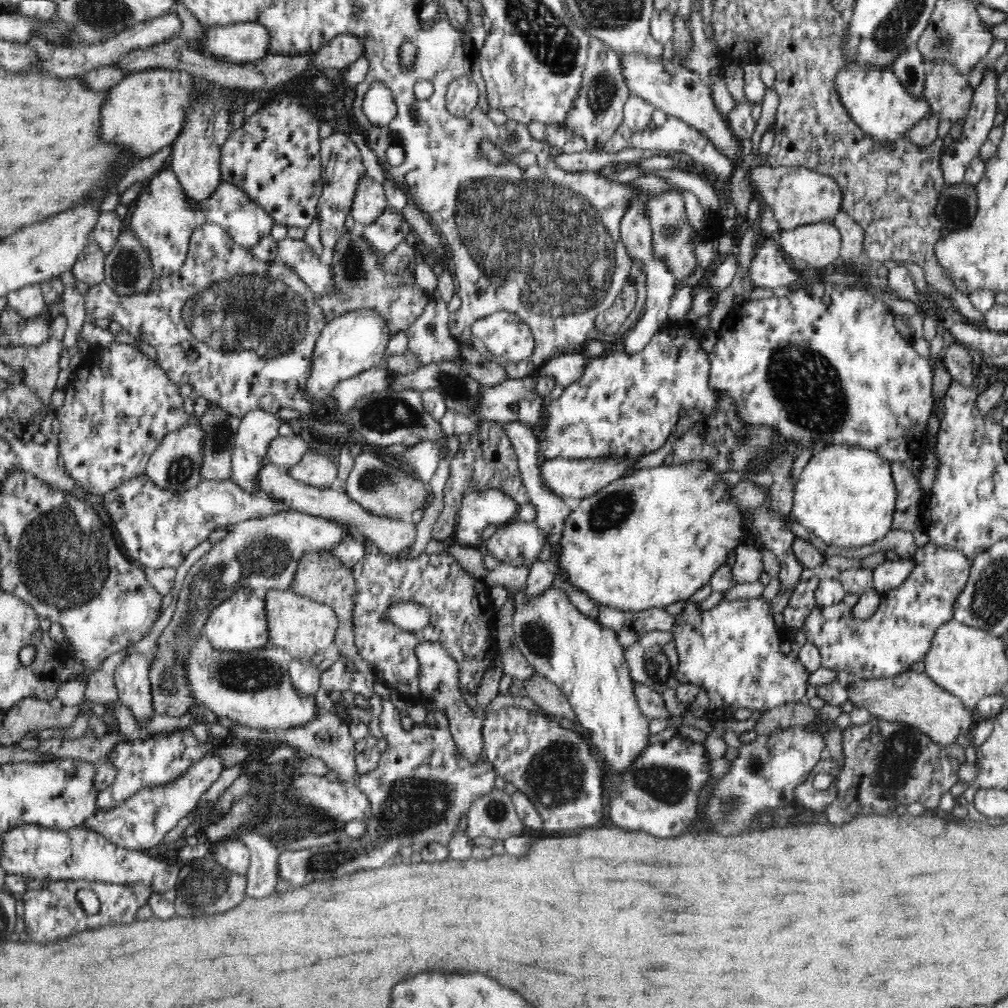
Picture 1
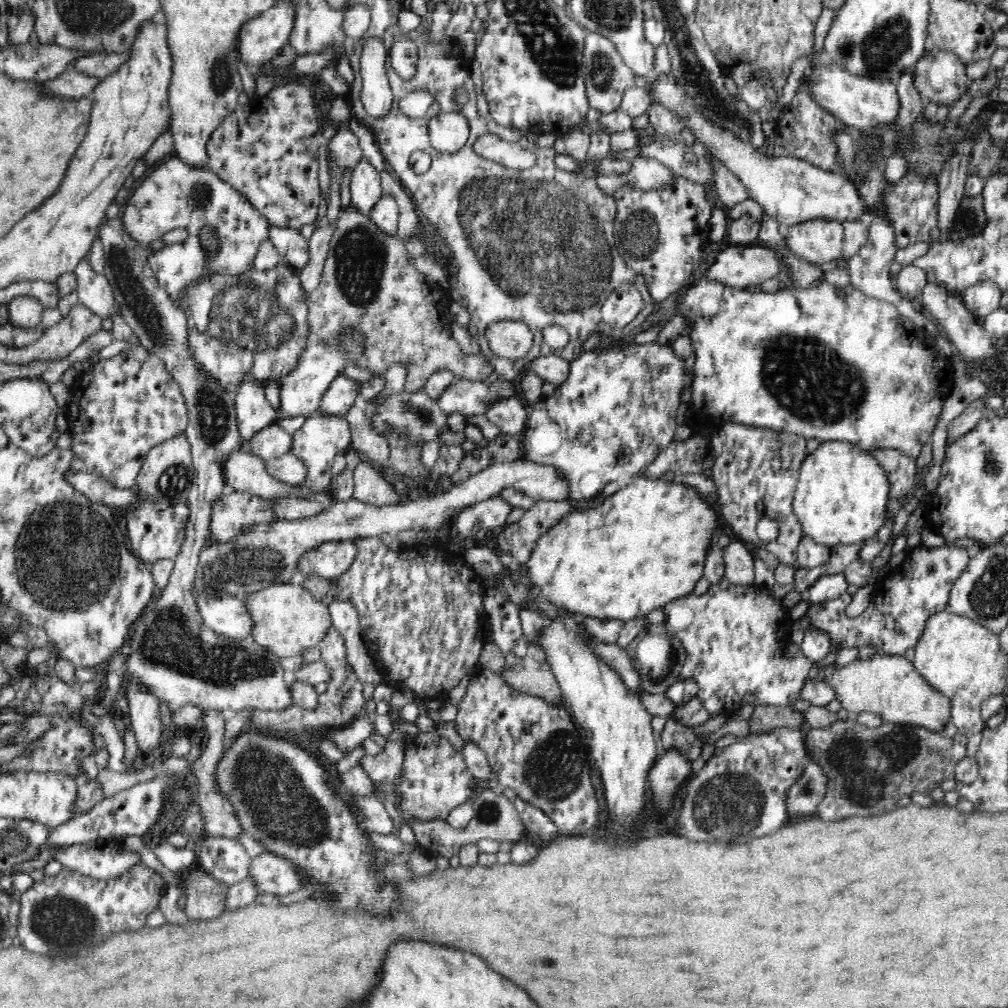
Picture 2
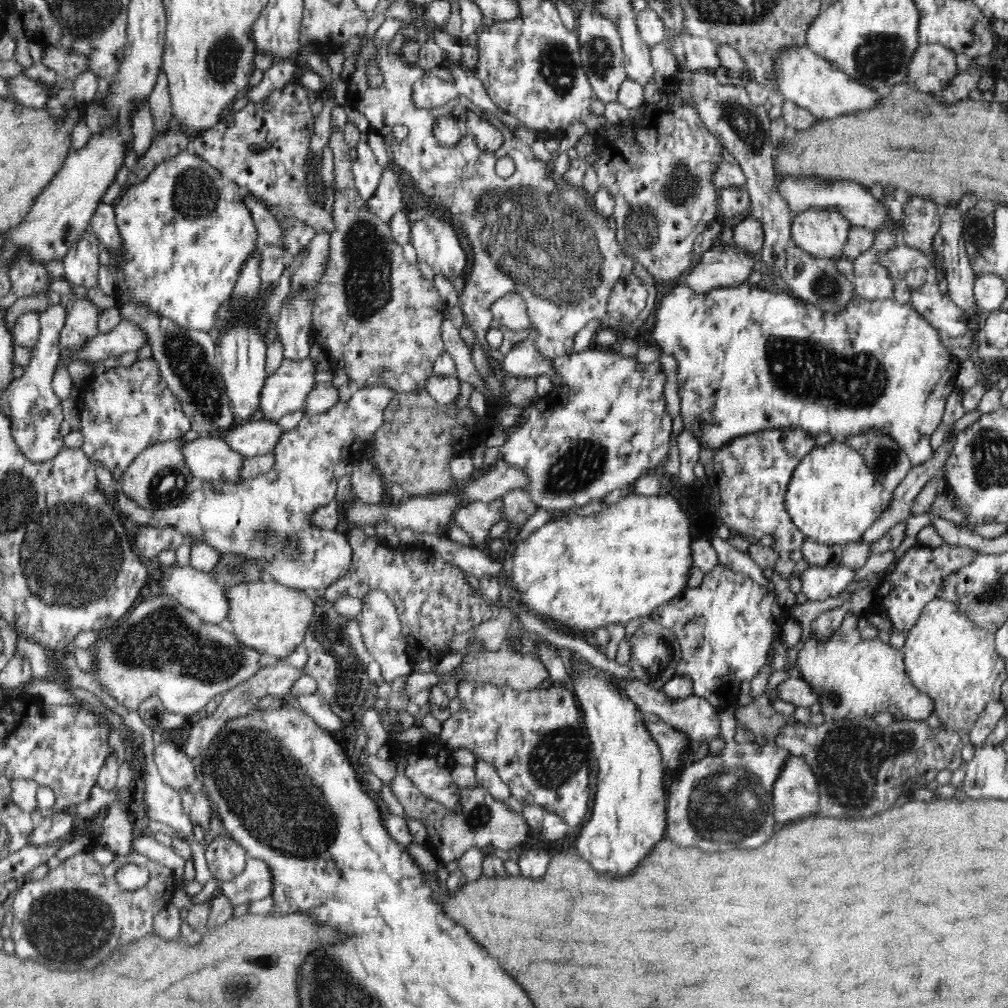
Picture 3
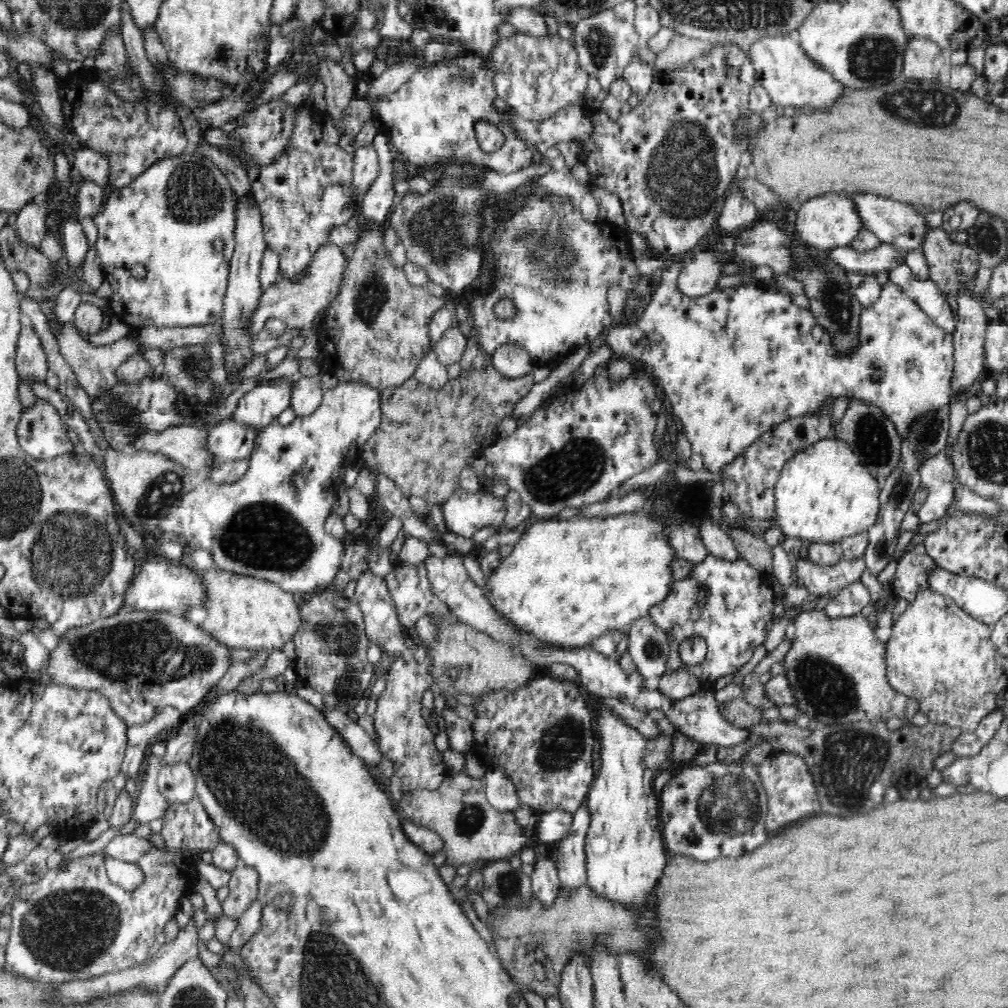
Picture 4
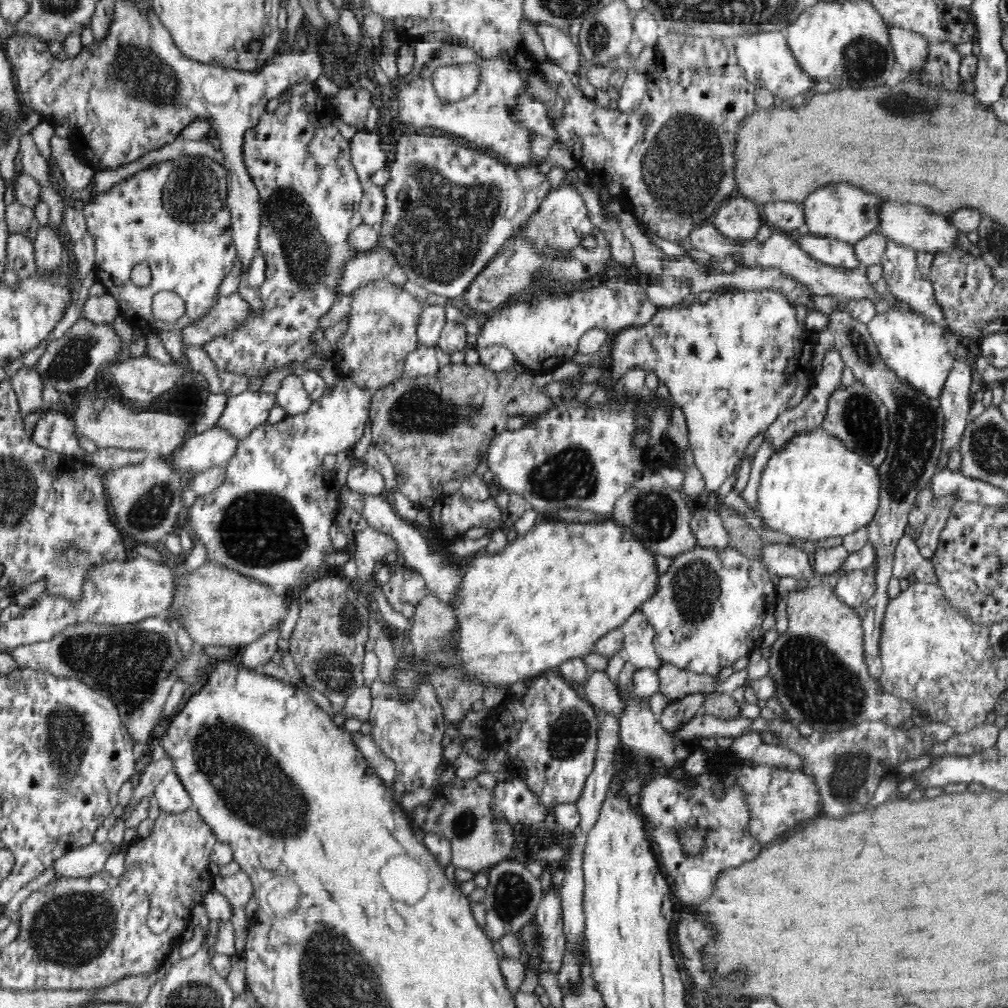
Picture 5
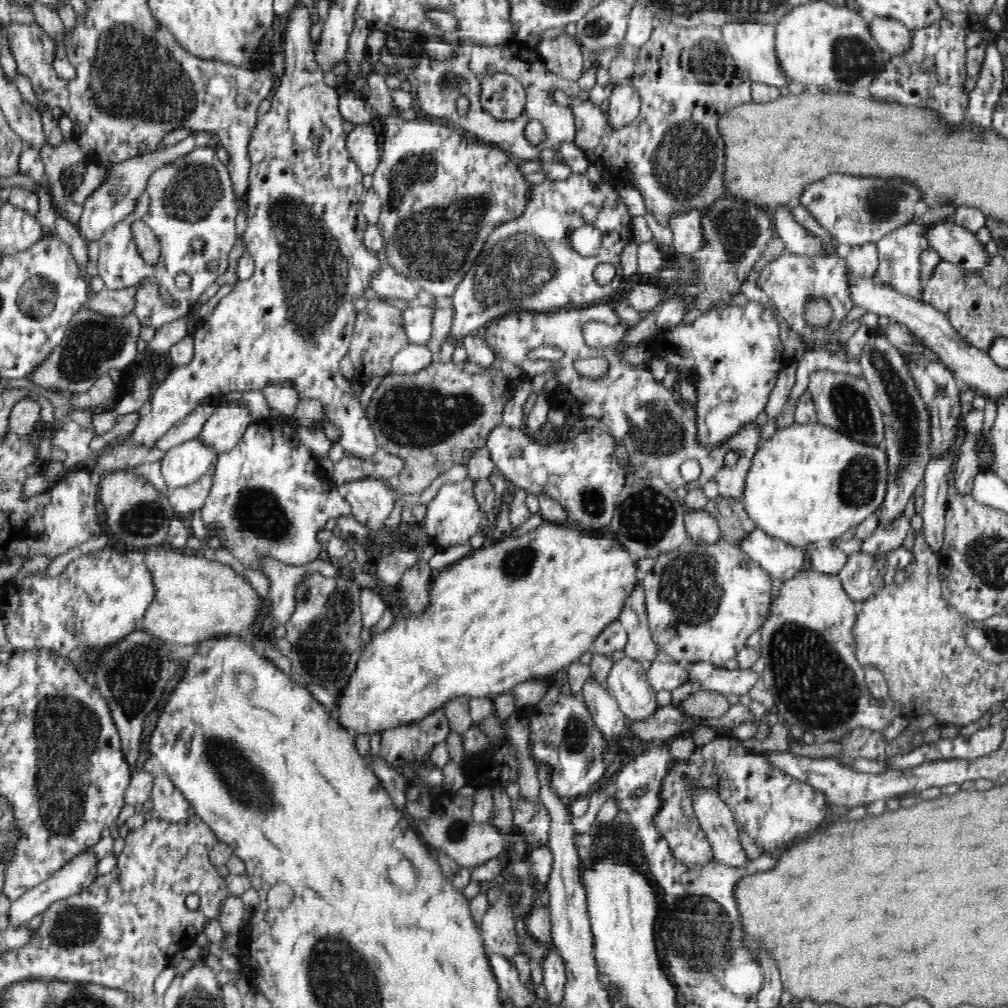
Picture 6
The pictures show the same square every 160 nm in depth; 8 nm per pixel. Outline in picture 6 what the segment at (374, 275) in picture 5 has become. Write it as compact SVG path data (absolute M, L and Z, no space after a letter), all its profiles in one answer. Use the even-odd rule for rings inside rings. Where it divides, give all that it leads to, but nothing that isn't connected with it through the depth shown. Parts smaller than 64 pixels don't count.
M385 266L372 280L372 289L381 298L412 302L417 297L417 289L414 290L412 283L410 279L406 280L404 276L396 274L392 267Z

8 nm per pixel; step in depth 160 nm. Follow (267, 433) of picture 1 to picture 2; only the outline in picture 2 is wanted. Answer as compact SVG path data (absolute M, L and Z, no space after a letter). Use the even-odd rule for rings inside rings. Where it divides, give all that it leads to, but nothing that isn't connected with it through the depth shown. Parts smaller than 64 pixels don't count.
M245 373L240 379L233 394L235 400L235 413L240 431L240 447L245 449L245 443L261 428L277 422L276 410L266 398L265 386L260 379Z

